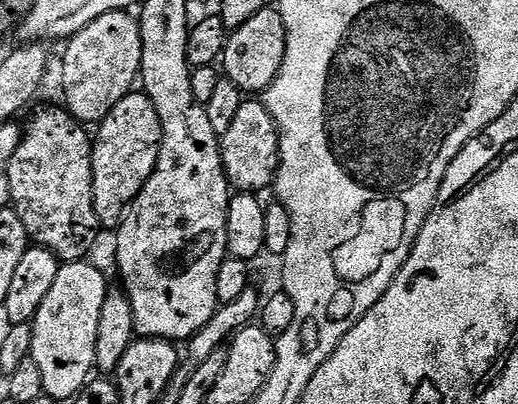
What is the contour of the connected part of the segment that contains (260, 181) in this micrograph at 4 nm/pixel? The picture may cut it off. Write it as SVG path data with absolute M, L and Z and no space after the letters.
M243 100L240 112L232 120L228 132L220 136L222 167L231 187L238 192L263 192L275 185L278 177L278 126L268 112L265 101Z

